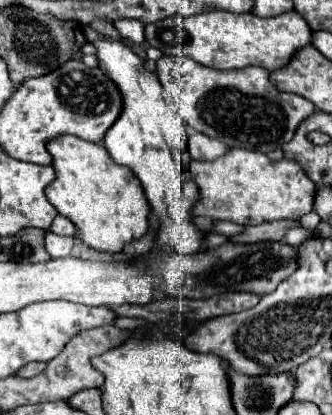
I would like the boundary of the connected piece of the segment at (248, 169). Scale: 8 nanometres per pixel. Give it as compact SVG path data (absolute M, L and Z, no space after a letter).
M228 149L216 161L194 161L192 165L192 179L198 185L198 201L192 207L192 215L240 225L260 225L266 221L300 219L312 211L316 185L294 161L270 161L260 151Z

